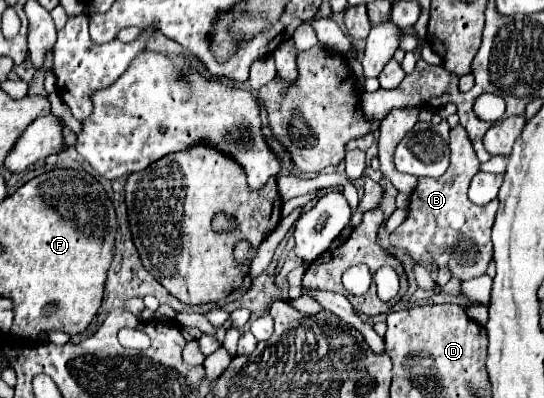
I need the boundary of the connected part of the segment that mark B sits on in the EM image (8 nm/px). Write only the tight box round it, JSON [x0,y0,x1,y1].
[389,125,499,279]

